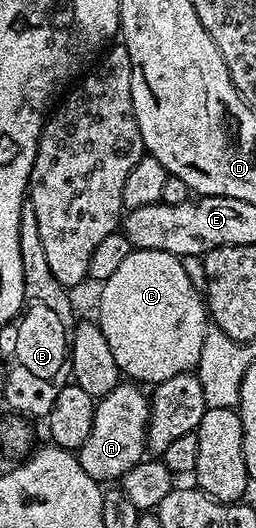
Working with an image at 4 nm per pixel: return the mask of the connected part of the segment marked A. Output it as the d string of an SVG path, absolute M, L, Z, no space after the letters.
M120 381L108 395L96 402L93 417L93 433L89 433L89 441L78 449L79 464L89 477L93 477L101 485L111 485L122 480L129 469L144 462L147 451L147 422L151 416L149 395L142 386L131 381Z

